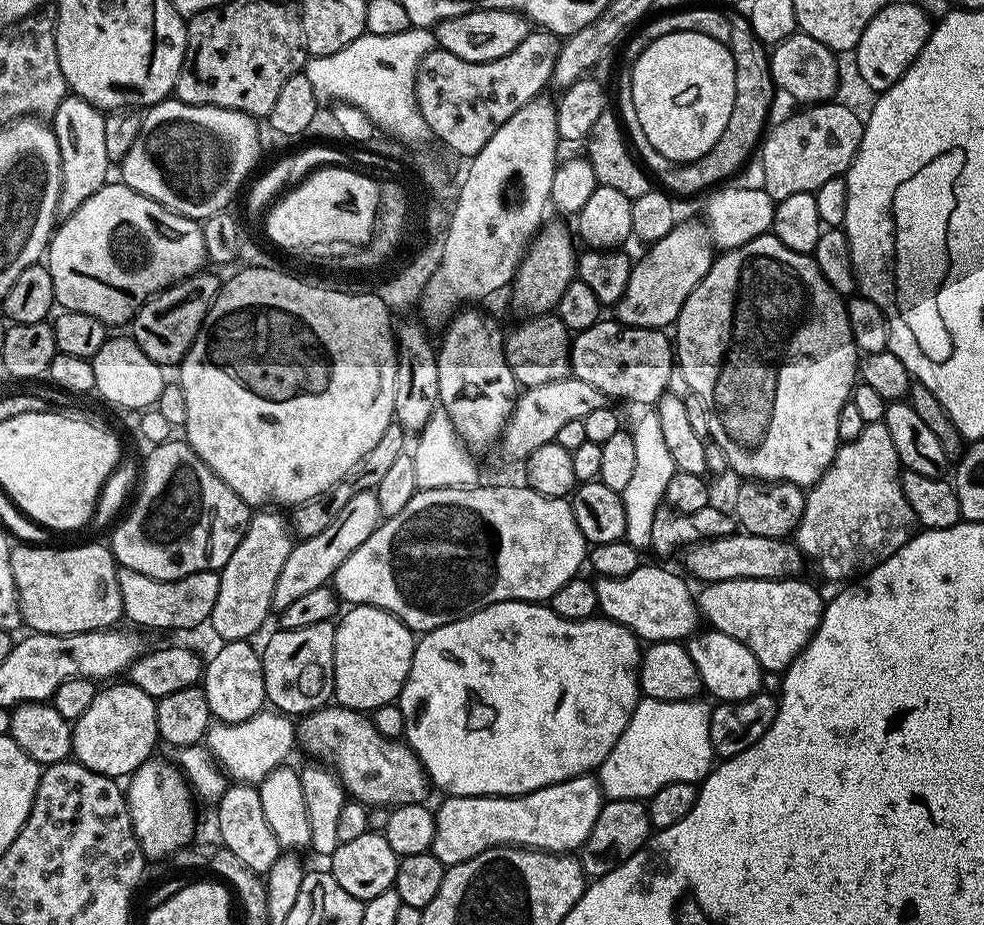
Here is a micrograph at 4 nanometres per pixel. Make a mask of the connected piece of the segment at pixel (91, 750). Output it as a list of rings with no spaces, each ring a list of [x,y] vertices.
[[[120,682],[101,687],[86,714],[72,724],[72,756],[77,764],[98,774],[127,778],[138,766],[153,759],[155,752],[152,751],[158,745],[157,697],[138,690],[130,682],[116,683]]]

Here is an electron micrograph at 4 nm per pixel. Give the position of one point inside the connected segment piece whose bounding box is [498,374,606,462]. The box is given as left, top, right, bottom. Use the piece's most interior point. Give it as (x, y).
(539, 413)

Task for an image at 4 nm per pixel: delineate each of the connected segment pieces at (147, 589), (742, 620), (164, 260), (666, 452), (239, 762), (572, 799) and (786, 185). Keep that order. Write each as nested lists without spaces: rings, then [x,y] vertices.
[[[120,568],[118,571],[118,590],[122,592],[124,616],[141,624],[136,625],[141,629],[198,627],[203,620],[205,623],[211,617],[219,585],[219,572],[199,572],[177,580],[159,580],[129,568]]]
[[[785,578],[782,580],[714,580],[703,585],[704,588],[698,592],[698,607],[701,617],[705,621],[709,620],[711,627],[722,634],[730,634],[730,638],[738,638],[738,642],[742,642],[742,646],[746,646],[746,650],[750,650],[750,654],[754,654],[754,658],[758,658],[761,669],[763,671],[776,671],[781,674],[787,670],[794,662],[797,654],[806,647],[812,640],[812,636],[818,630],[820,620],[824,617],[826,607],[825,597],[820,597],[820,592],[812,584],[807,584],[804,578]]]
[[[109,182],[104,184],[97,192],[90,194],[90,198],[86,198],[86,202],[82,202],[82,206],[78,206],[78,210],[74,210],[74,214],[63,217],[62,223],[52,233],[52,238],[48,242],[48,250],[46,253],[46,266],[50,270],[50,278],[54,282],[56,304],[59,305],[61,309],[69,312],[90,314],[94,318],[101,320],[106,326],[113,326],[112,324],[127,325],[132,317],[136,315],[137,310],[140,309],[149,298],[157,296],[163,288],[168,288],[172,284],[186,279],[188,276],[196,275],[197,272],[205,267],[205,264],[204,230],[197,221],[186,218],[185,216],[179,216],[179,214],[172,212],[169,208],[163,208],[158,202],[154,202],[150,198],[138,194],[133,188],[126,186],[122,182]]]
[[[655,414],[644,416],[637,422],[636,428],[631,429],[634,438],[634,454],[637,459],[634,461],[634,474],[630,477],[630,482],[626,485],[626,490],[622,493],[624,497],[624,505],[626,506],[626,530],[624,531],[624,539],[630,546],[641,550],[651,549],[650,533],[652,524],[654,523],[654,514],[664,504],[664,495],[666,494],[666,486],[670,486],[670,478],[674,478],[676,473],[676,463],[674,458],[670,456],[670,449],[666,444],[662,432],[662,422]]]
[[[265,710],[237,724],[213,723],[206,737],[206,747],[216,757],[225,777],[229,781],[259,785],[270,774],[270,770],[281,767],[297,743],[298,732],[293,721],[285,713]]]
[[[585,774],[551,784],[528,792],[524,796],[448,796],[435,809],[436,825],[434,842],[430,849],[434,858],[446,866],[461,864],[470,858],[478,858],[491,848],[515,846],[518,848],[536,848],[539,852],[559,852],[572,854],[584,847],[588,835],[598,822],[600,807],[606,803],[604,790],[595,775]]]
[[[821,102],[805,107],[800,110],[804,112],[782,121],[763,137],[758,160],[760,156],[760,168],[764,171],[762,187],[772,200],[779,202],[790,198],[790,194],[803,192],[814,194],[830,178],[847,173],[860,148],[865,121],[854,109],[836,103]]]

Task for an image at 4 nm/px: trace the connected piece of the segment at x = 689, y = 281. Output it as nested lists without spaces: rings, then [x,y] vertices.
[[[681,219],[672,227],[670,234],[666,234],[666,238],[651,245],[645,251],[648,253],[631,265],[629,284],[614,305],[614,316],[620,323],[661,330],[675,325],[686,298],[690,298],[700,280],[706,278],[714,259],[714,245],[707,223],[697,220]]]

